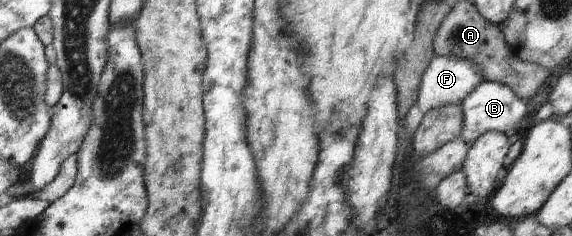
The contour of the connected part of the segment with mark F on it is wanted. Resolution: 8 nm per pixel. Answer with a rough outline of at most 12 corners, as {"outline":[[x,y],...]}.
{"outline":[[434,55],[419,85],[417,116],[460,104],[482,81],[470,60]]}

